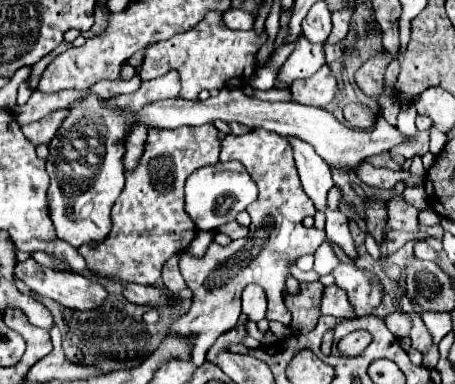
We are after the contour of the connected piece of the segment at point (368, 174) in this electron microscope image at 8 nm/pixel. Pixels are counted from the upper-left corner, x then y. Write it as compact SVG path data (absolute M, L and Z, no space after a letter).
M368 162L360 164L360 168L356 170L358 178L374 188L394 188L398 184L398 180L408 180L407 186L415 186L423 181L422 176L413 175L408 170L394 171L388 168L376 168Z

